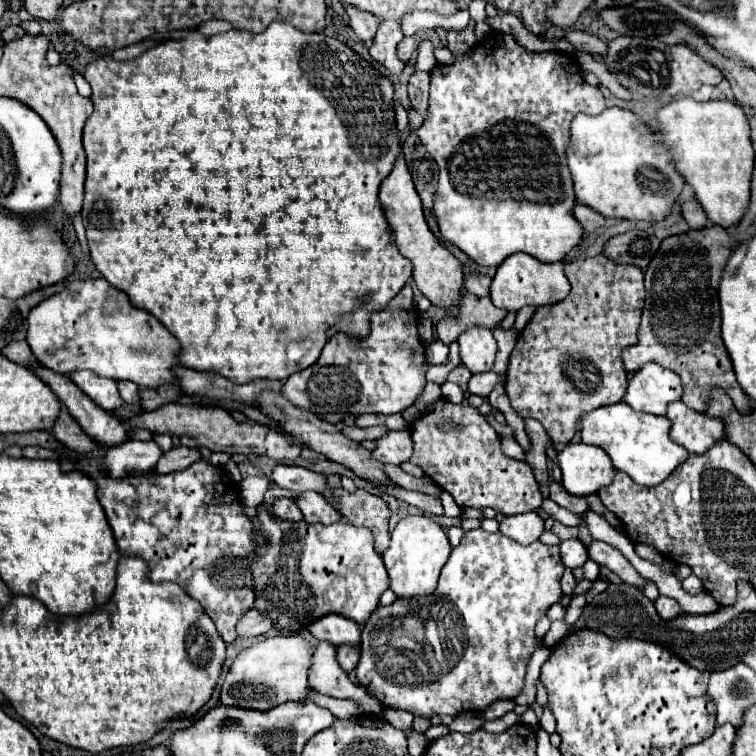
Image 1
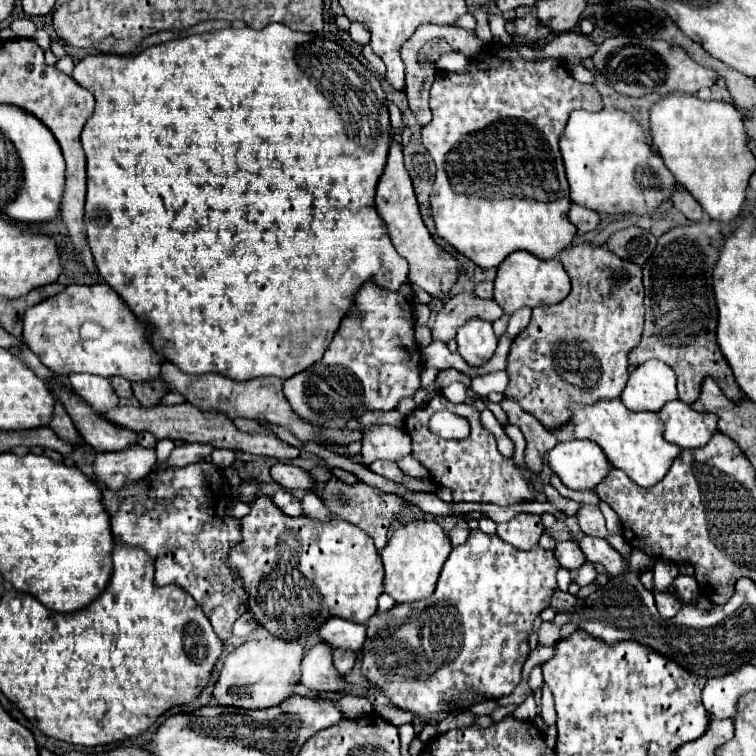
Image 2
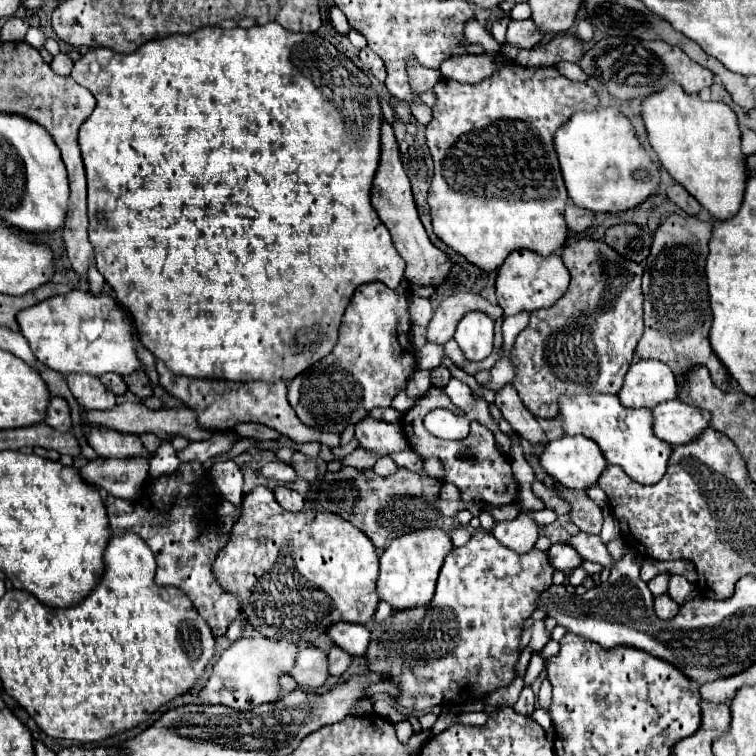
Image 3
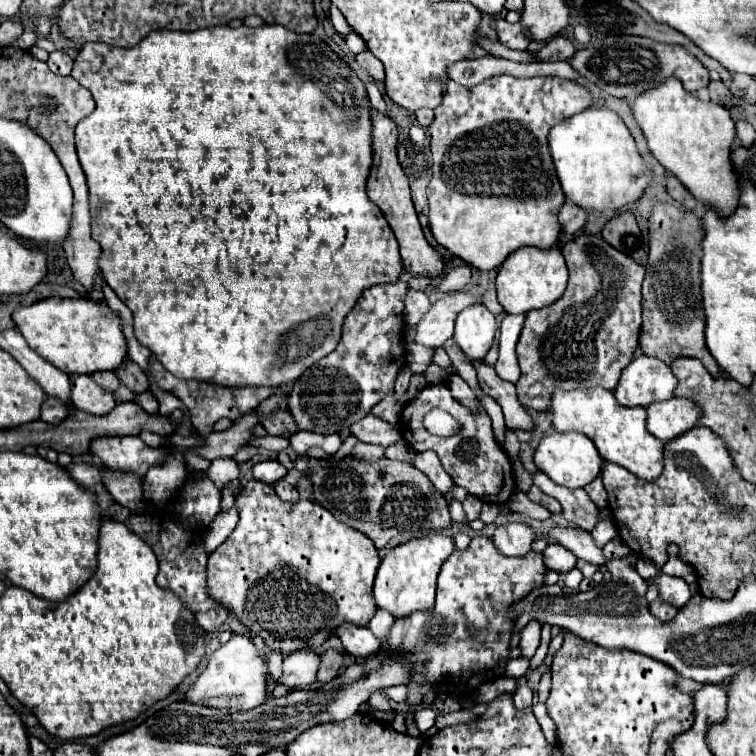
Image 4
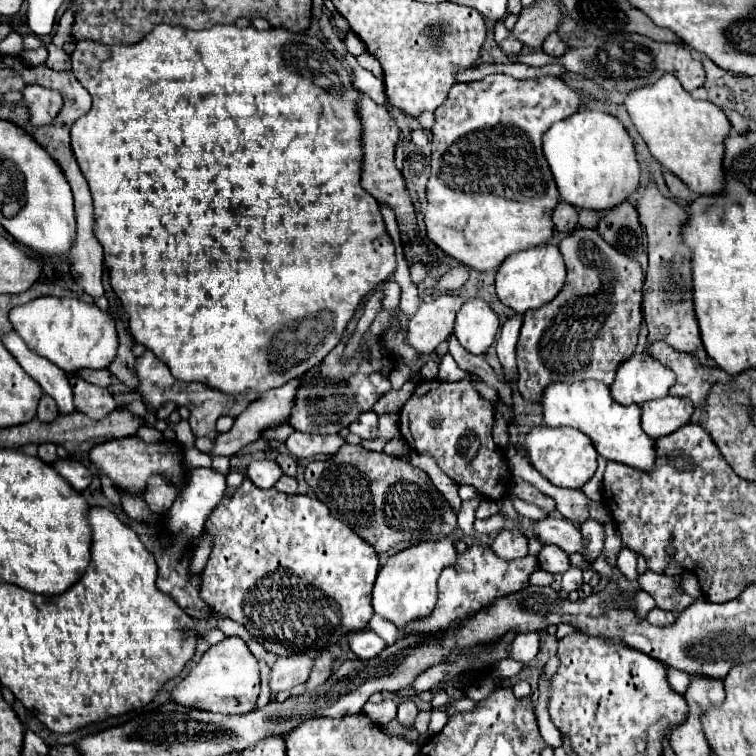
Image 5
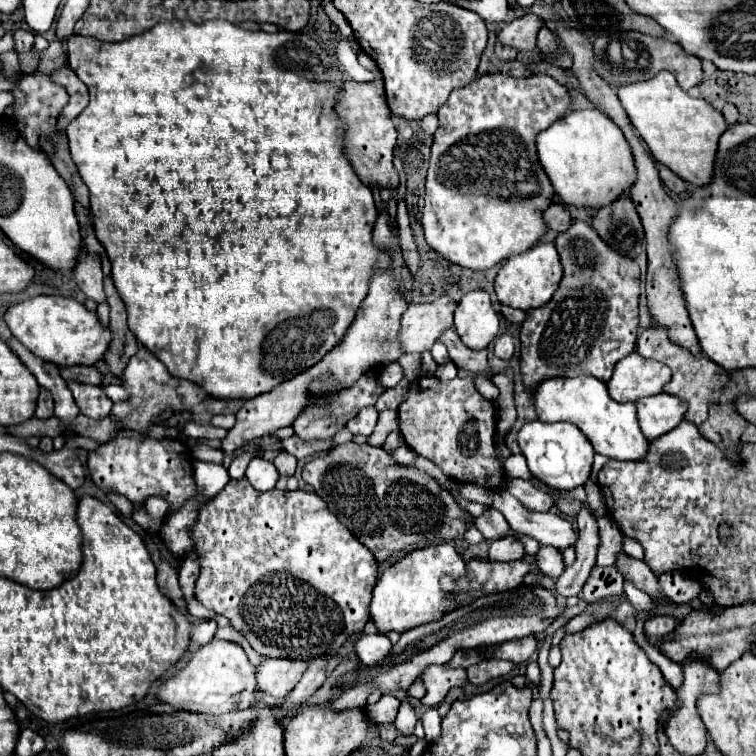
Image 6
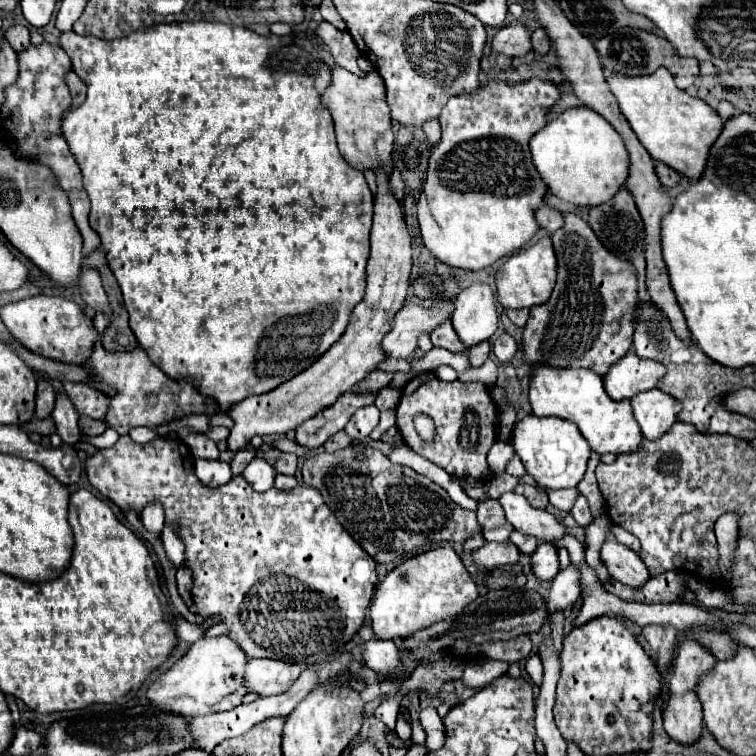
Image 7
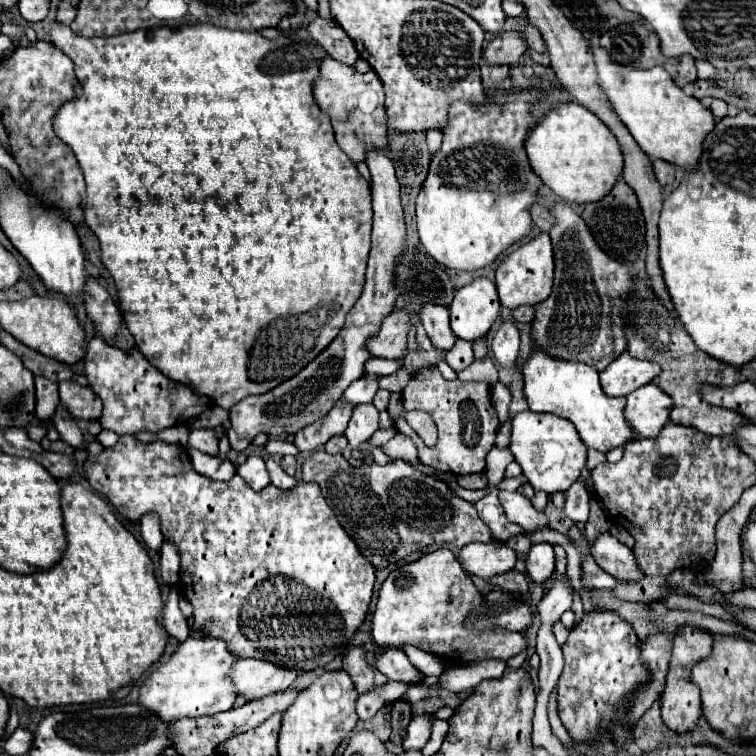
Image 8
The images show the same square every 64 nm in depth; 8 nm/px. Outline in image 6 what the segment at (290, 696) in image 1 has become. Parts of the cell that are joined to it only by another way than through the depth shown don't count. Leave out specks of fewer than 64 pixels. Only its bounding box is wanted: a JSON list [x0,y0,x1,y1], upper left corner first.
[156,638,254,716]

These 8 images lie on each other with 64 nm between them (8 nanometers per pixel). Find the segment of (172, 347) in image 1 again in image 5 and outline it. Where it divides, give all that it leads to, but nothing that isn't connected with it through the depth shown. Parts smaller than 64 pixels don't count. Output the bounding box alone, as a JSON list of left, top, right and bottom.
[8,298,118,372]

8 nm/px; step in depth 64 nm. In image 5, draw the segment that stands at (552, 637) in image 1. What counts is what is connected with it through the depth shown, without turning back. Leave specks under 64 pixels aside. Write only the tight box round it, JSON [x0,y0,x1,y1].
[508,632,540,664]

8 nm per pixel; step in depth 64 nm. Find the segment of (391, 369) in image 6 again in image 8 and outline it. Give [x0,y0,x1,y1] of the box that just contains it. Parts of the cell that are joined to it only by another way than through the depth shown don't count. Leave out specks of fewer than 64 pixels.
[342,374,378,404]

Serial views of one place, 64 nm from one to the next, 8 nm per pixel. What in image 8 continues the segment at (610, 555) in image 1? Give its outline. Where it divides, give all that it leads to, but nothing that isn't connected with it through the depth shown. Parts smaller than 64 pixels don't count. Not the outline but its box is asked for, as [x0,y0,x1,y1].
[498,490,546,530]

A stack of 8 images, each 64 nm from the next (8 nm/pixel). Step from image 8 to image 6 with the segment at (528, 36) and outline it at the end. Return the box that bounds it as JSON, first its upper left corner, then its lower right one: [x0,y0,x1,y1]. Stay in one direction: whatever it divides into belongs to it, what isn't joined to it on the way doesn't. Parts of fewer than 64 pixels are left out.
[538,28,558,54]

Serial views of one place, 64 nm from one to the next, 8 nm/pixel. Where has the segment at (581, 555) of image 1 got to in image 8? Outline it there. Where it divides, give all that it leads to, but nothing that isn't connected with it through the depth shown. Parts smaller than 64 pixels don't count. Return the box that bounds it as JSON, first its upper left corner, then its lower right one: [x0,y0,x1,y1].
[526,544,554,584]

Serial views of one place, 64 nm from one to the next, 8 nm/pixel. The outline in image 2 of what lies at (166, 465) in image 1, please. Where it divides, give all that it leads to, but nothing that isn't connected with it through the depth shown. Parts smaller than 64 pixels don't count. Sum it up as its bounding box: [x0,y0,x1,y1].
[168,444,216,466]

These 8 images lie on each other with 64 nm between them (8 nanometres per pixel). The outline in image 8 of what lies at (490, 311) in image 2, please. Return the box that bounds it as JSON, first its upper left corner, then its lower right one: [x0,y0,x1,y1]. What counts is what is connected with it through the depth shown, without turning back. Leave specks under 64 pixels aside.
[366,312,408,358]

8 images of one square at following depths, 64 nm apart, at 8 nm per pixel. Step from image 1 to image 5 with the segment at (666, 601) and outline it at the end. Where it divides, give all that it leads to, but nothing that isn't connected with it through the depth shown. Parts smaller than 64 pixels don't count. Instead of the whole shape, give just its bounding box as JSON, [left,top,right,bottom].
[648,608,676,628]

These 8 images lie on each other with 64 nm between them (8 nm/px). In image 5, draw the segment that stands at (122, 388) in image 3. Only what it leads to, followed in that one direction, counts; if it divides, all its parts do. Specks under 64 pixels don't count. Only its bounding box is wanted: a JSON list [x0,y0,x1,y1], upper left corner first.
[74,368,110,386]

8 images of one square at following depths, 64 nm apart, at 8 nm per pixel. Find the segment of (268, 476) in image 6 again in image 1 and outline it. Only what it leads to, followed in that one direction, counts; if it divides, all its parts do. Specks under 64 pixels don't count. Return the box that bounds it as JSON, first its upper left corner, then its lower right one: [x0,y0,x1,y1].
[272,464,326,492]

